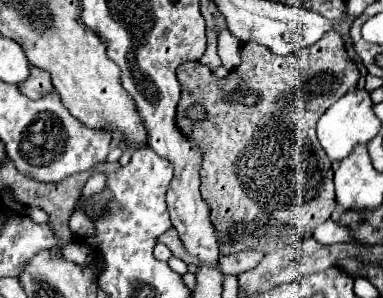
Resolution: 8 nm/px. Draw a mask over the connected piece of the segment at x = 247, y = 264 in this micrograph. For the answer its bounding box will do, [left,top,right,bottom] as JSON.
[220,252,262,274]

